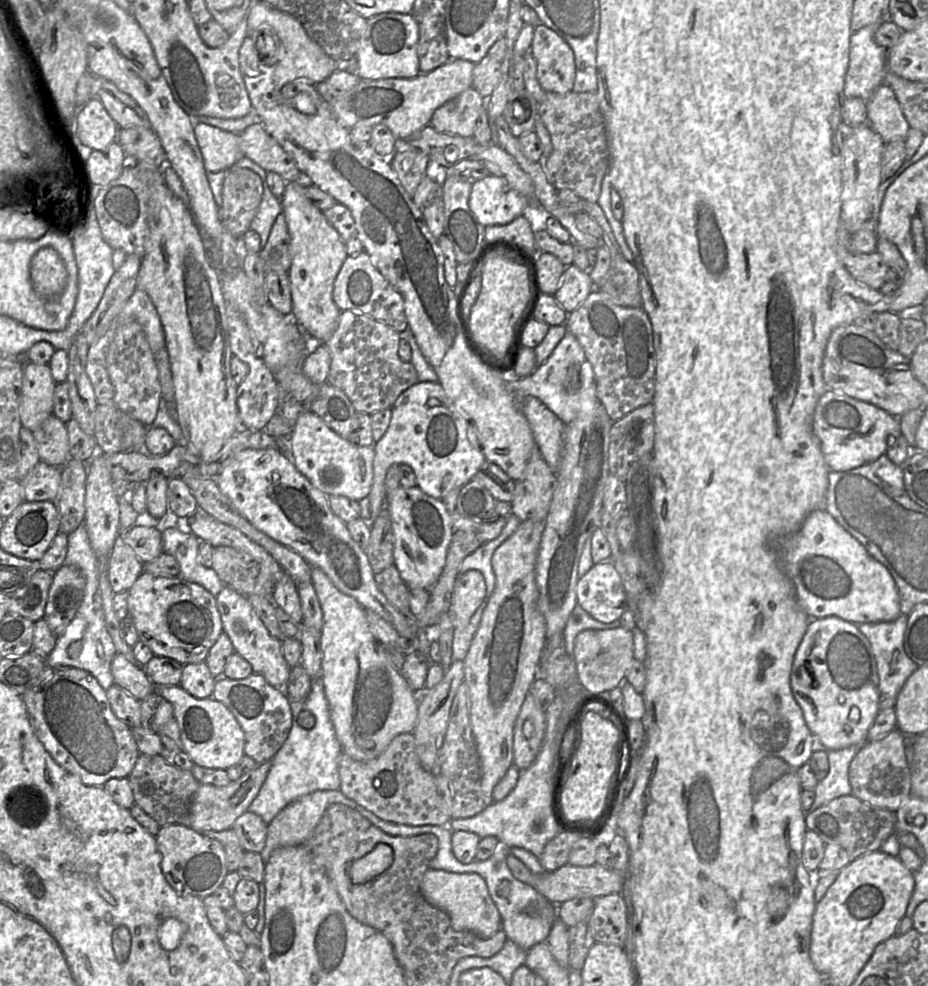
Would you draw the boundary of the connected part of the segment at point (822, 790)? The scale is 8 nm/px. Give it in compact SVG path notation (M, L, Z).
M851 745L838 750L828 751L829 772L818 781L814 789L815 799L809 811L813 811L839 796L851 795L849 766L861 746Z

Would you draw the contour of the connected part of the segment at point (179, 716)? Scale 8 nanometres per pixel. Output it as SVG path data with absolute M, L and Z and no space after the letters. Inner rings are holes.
M180 685L155 686L156 691L173 706L173 717L180 730L182 750L194 764L228 769L244 756L245 735L234 715L214 698L196 698Z

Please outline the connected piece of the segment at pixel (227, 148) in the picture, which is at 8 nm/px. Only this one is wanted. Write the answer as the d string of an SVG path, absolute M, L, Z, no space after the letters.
M194 121L194 134L207 173L229 169L243 156L236 133Z

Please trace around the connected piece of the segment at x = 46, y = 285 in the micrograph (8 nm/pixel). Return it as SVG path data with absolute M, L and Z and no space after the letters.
M51 247L35 253L29 266L30 281L34 291L44 299L61 294L67 282L67 270L57 251Z

